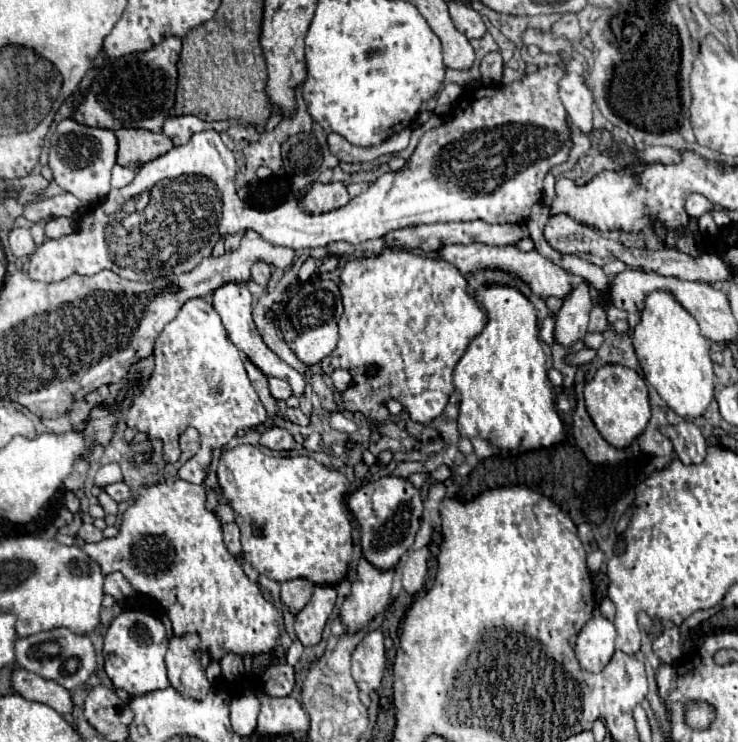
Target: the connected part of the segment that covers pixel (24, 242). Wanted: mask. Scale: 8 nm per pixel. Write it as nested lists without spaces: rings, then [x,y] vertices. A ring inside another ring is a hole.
[[[15,227],[9,233],[9,245],[11,245],[13,255],[17,255],[17,257],[31,255],[35,251],[35,243],[33,243],[33,237],[31,237],[31,231],[29,229]]]

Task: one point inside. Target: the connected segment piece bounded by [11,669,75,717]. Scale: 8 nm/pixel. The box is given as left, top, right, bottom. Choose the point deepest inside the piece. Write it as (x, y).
(32, 687)

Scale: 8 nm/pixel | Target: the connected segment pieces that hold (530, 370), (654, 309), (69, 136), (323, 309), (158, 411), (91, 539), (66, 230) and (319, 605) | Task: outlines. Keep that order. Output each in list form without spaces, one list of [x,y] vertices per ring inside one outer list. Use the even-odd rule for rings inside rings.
[[[499,283],[481,285],[475,291],[475,299],[485,309],[487,323],[453,371],[453,383],[461,391],[461,437],[473,439],[481,435],[491,445],[513,453],[563,441],[563,421],[555,409],[553,387],[547,379],[533,303],[519,289]]]
[[[653,291],[645,297],[641,321],[633,327],[633,347],[645,381],[657,389],[663,401],[681,417],[701,417],[713,401],[711,341],[699,331],[697,321],[669,291]]]
[[[63,119],[51,135],[49,167],[53,171],[55,183],[73,193],[85,207],[95,207],[109,195],[111,169],[117,163],[117,135],[109,129],[95,129],[77,123],[75,119]]]
[[[311,279],[309,283],[301,285],[297,291],[293,291],[277,317],[277,329],[283,337],[283,341],[289,345],[289,349],[297,355],[297,359],[305,365],[317,365],[321,363],[339,341],[337,335],[337,323],[341,317],[343,305],[339,287],[333,281],[323,279]]]
[[[193,298],[179,311],[179,315],[157,337],[155,341],[155,371],[147,385],[141,387],[141,393],[133,399],[131,409],[125,413],[127,427],[147,433],[151,441],[161,441],[163,445],[163,459],[167,463],[175,463],[181,455],[179,448],[179,437],[187,427],[195,427],[201,433],[201,450],[181,469],[179,477],[184,481],[194,484],[202,484],[215,449],[223,449],[239,429],[251,429],[267,421],[267,413],[249,383],[245,363],[241,357],[241,351],[229,341],[219,315],[213,311],[212,304],[204,298]]]
[[[83,523],[83,525],[81,525],[81,529],[79,529],[79,533],[77,533],[77,537],[79,537],[79,539],[83,539],[85,543],[97,543],[97,541],[101,541],[101,539],[103,539],[101,531],[99,531],[93,523]]]
[[[53,217],[45,227],[49,239],[59,239],[63,235],[69,235],[71,231],[73,231],[73,219],[69,217]]]
[[[317,585],[311,601],[295,617],[295,635],[305,647],[317,645],[321,641],[323,627],[325,627],[331,611],[335,607],[335,599],[337,599],[335,587]]]

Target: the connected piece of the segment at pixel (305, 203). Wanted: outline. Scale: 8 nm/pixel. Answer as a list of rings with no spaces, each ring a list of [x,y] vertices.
[[[315,181],[307,193],[301,195],[299,205],[311,215],[321,215],[325,211],[335,211],[349,203],[349,193],[343,183],[319,183]]]

